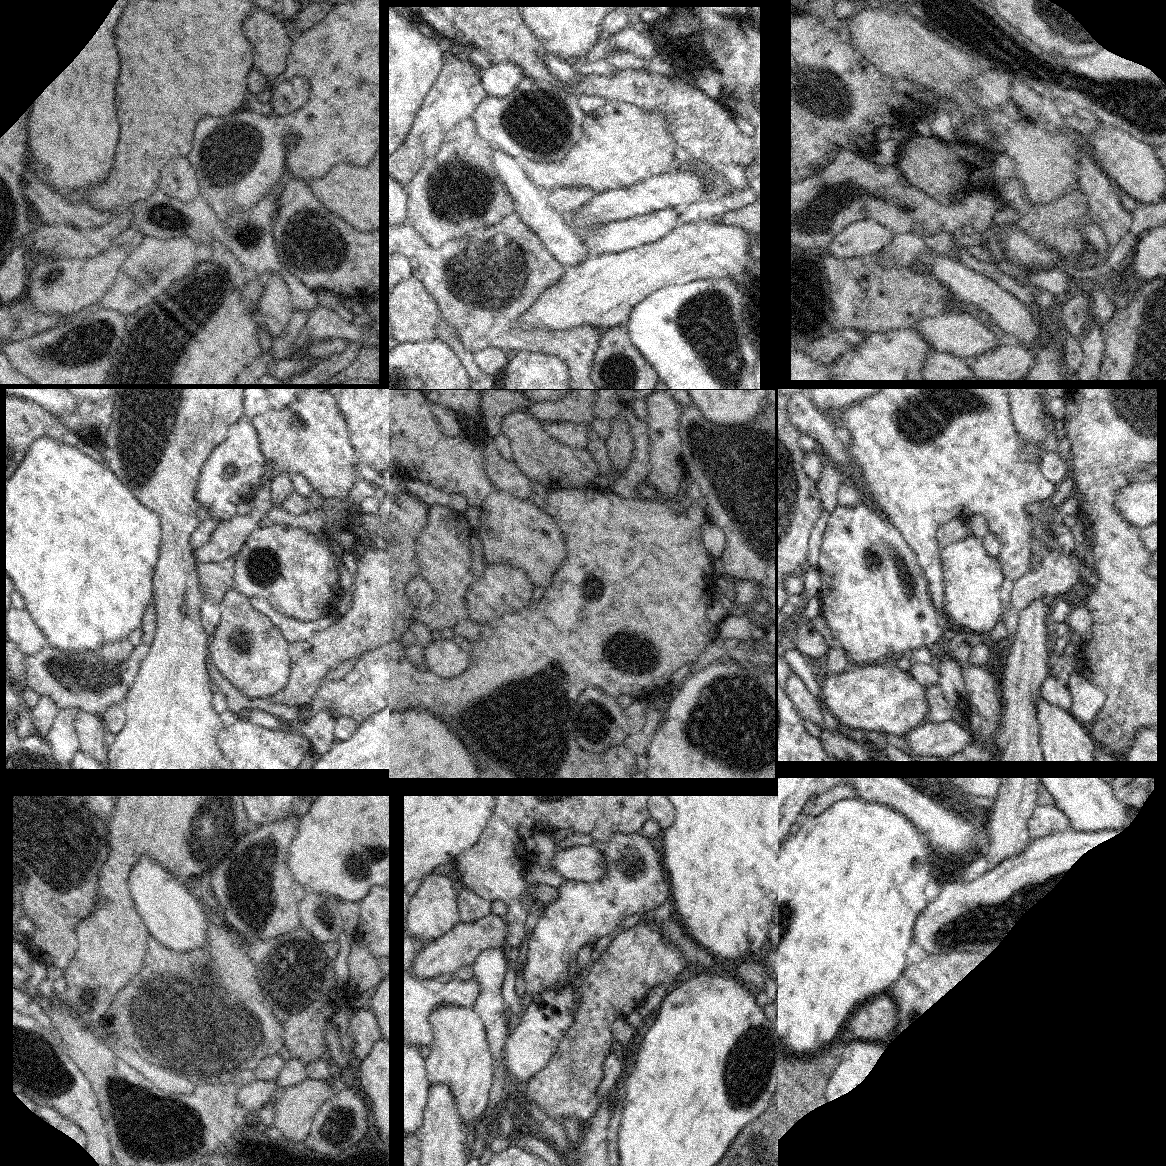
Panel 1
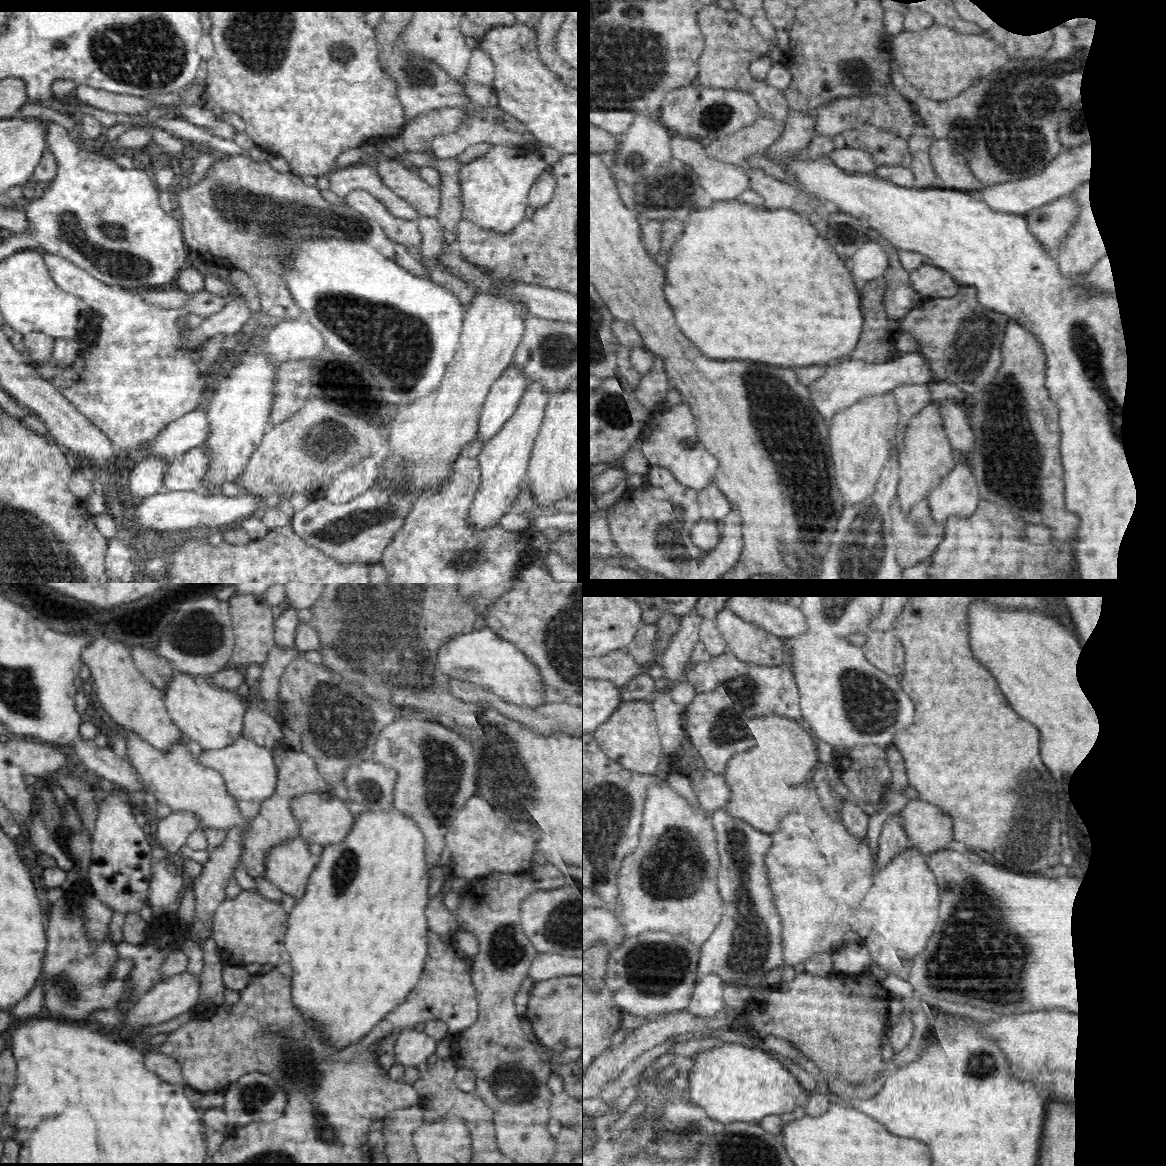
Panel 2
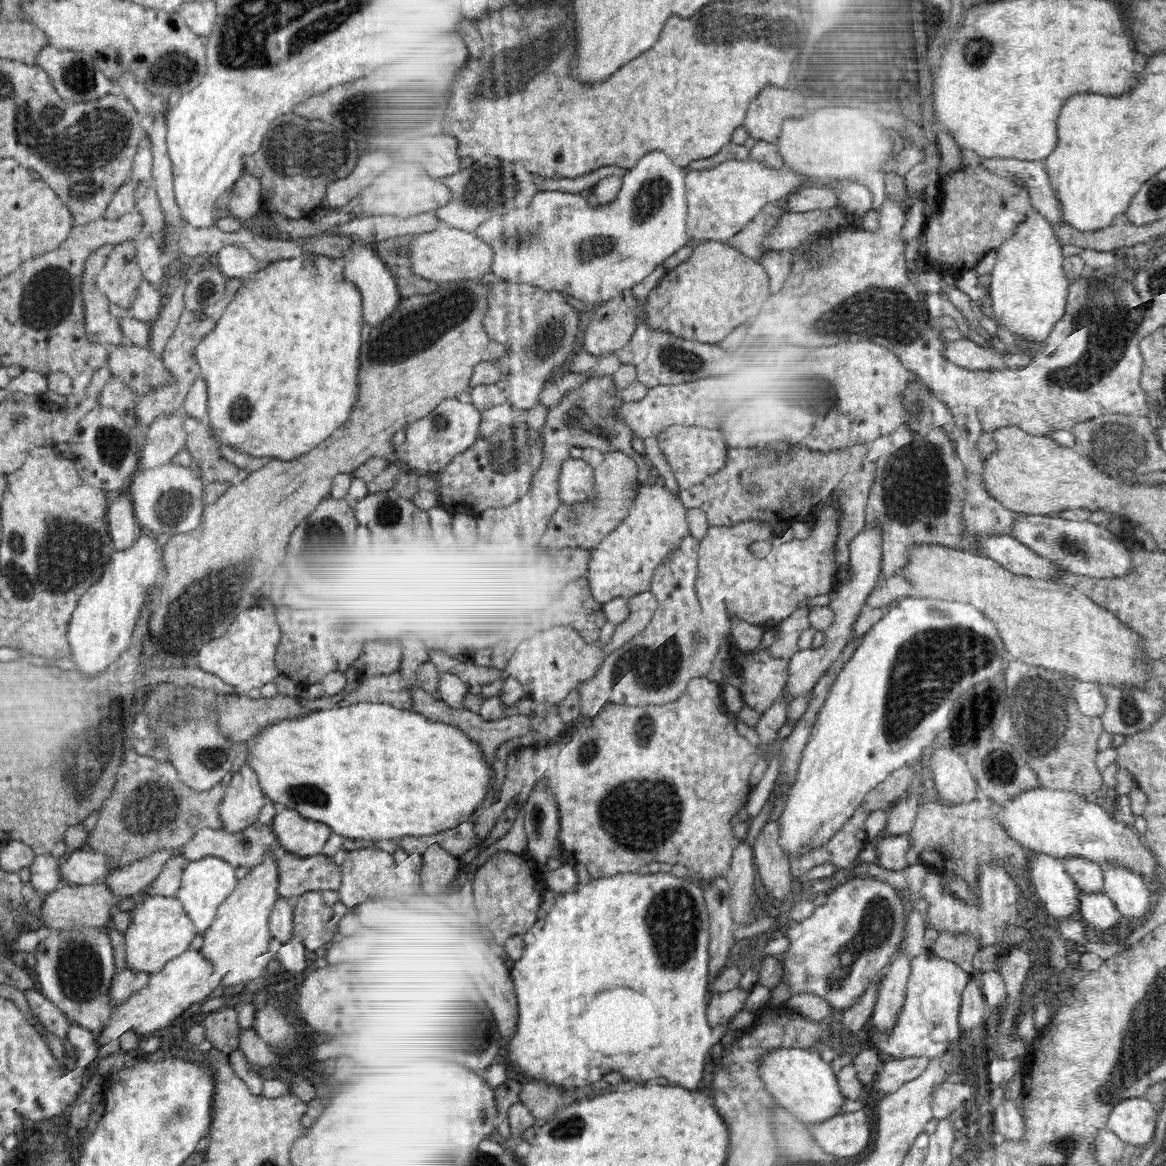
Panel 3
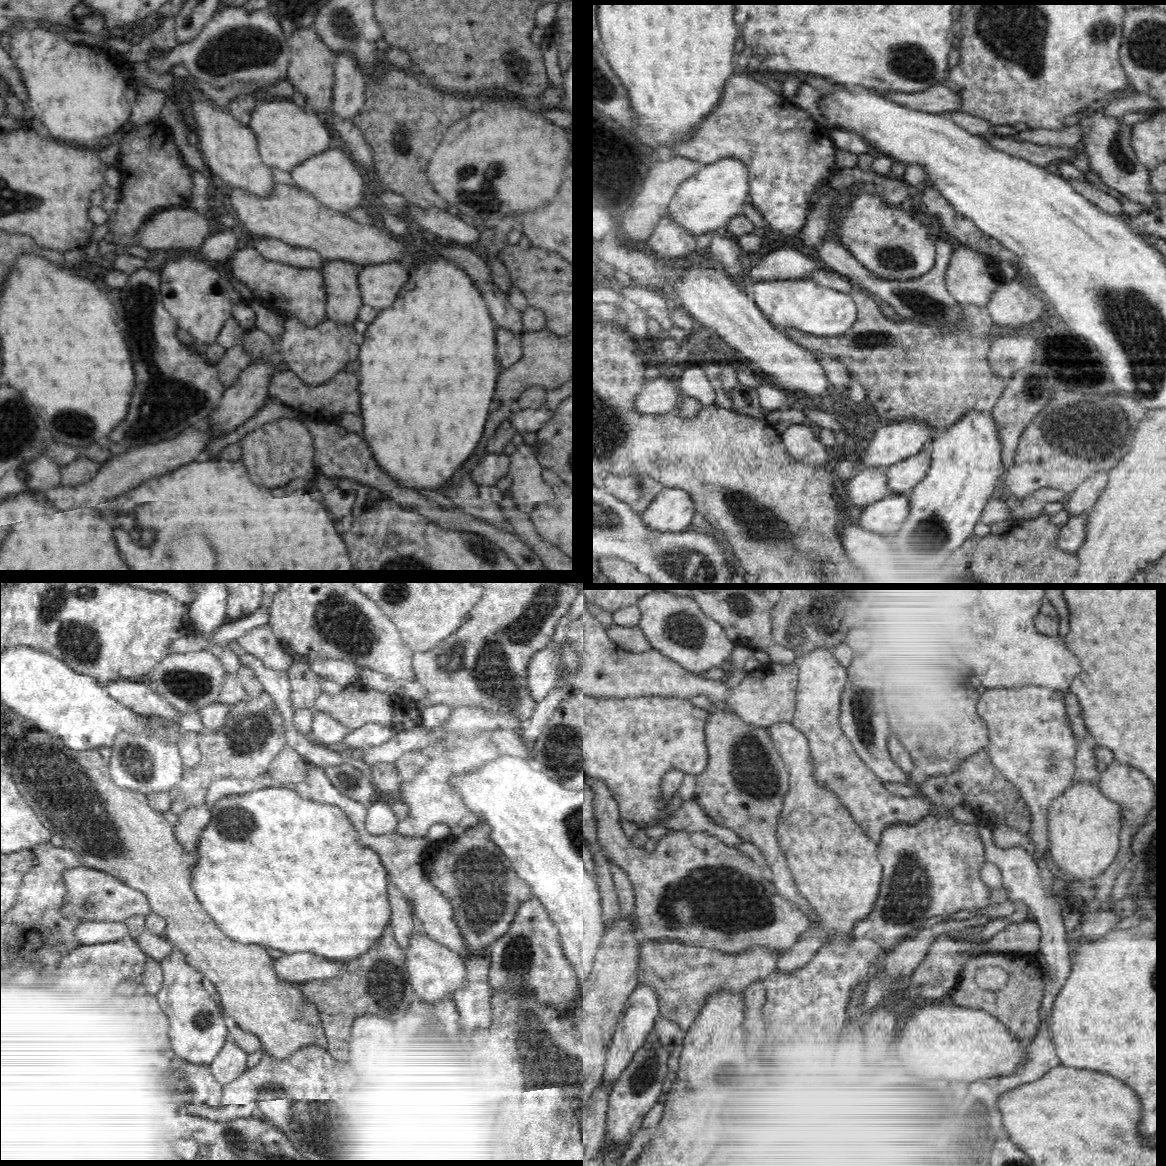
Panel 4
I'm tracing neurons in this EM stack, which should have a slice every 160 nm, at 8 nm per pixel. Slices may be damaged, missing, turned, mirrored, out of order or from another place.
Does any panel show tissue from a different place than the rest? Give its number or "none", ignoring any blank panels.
none

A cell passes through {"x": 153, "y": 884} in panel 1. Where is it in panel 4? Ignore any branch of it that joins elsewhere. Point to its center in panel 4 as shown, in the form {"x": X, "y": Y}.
{"x": 73, "y": 707}

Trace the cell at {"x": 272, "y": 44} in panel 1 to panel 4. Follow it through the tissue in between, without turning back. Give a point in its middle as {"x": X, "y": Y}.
{"x": 1125, "y": 785}

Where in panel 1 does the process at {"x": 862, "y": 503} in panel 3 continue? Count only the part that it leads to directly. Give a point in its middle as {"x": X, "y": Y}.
{"x": 483, "y": 282}

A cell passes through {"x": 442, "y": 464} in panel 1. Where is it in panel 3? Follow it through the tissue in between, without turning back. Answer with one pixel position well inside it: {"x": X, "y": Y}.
{"x": 575, "y": 485}

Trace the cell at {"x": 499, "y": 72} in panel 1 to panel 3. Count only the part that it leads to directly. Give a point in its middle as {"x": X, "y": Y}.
{"x": 964, "y": 353}

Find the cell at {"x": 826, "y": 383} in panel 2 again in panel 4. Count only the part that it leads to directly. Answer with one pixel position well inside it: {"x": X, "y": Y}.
{"x": 295, "y": 967}

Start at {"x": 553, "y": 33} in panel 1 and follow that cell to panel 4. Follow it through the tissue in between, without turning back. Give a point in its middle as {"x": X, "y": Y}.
{"x": 939, "y": 1042}

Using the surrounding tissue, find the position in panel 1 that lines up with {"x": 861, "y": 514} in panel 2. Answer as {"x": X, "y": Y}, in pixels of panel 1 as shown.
{"x": 132, "y": 299}

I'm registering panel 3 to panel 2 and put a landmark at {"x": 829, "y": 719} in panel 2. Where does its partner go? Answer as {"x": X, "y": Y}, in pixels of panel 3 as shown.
{"x": 672, "y": 241}

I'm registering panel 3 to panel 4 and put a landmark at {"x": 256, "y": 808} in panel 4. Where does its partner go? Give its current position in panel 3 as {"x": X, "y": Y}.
{"x": 231, "y": 380}

